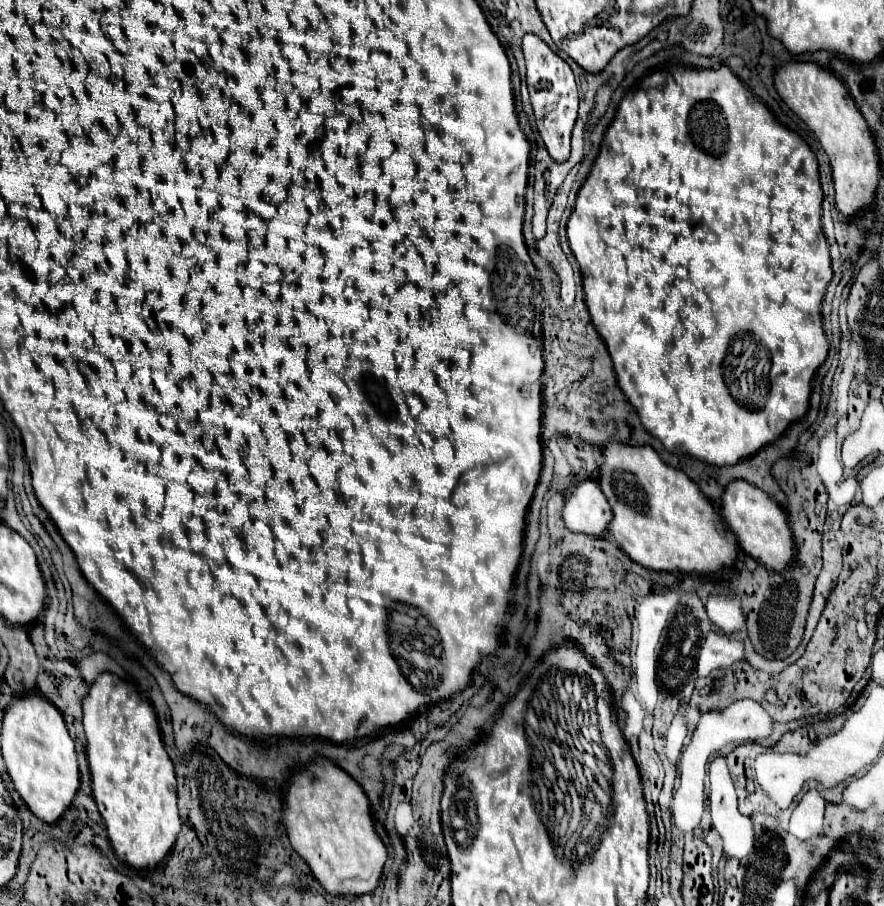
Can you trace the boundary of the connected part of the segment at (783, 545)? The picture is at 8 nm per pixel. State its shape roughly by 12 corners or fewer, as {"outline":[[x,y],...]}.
{"outline":[[745,480],[721,514],[745,554],[771,570],[791,558],[791,530],[771,496]]}

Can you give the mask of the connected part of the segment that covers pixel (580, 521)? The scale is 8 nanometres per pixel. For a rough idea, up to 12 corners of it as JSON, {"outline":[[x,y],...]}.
{"outline":[[595,480],[565,494],[571,532],[603,536],[613,512]]}

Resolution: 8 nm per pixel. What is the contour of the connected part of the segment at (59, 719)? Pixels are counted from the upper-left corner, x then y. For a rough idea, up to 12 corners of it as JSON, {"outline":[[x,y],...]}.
{"outline":[[41,694],[5,710],[7,772],[29,810],[63,816],[79,788],[75,742]]}

